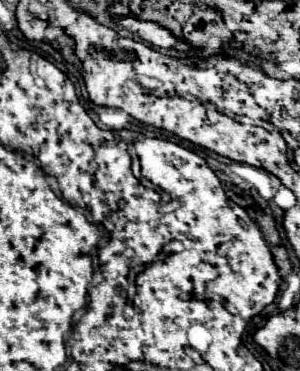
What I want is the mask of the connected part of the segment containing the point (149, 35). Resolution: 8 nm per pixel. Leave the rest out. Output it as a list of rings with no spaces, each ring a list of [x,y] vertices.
[[[120,18],[118,20],[120,26],[132,30],[134,34],[138,34],[140,38],[144,38],[146,42],[158,46],[158,48],[176,48],[176,50],[190,50],[190,44],[186,42],[180,42],[176,40],[170,30],[158,26],[158,24],[152,24],[152,22],[140,22],[136,18]]]

